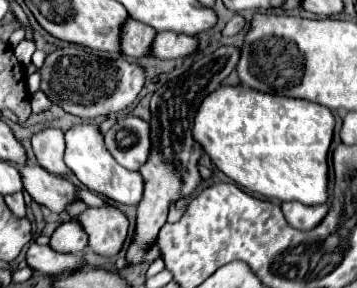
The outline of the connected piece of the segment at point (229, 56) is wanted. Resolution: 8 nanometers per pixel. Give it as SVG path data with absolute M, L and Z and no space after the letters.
M221 46L207 58L199 58L193 66L179 78L163 84L151 98L151 138L153 138L153 154L149 162L141 166L141 176L145 180L143 200L137 204L137 234L127 252L129 264L141 264L141 256L145 248L157 238L159 228L167 220L167 206L179 198L191 196L191 192L199 186L201 176L197 170L197 162L203 154L201 144L193 138L193 120L203 98L215 92L221 82L237 68L241 58L241 48L237 46Z

